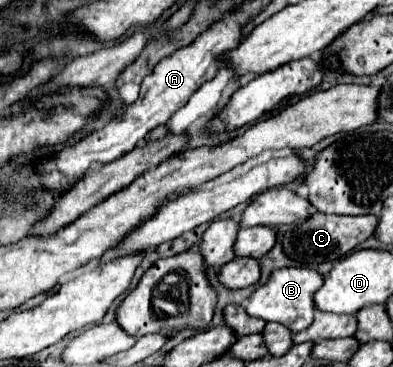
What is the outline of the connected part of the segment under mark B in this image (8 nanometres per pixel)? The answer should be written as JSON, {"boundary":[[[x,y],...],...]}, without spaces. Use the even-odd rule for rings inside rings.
{"boundary":[[[284,267],[284,269],[278,269],[278,271],[274,271],[270,275],[266,285],[258,287],[252,293],[252,299],[250,299],[250,305],[246,307],[246,311],[252,317],[282,323],[292,333],[298,333],[298,331],[306,329],[314,321],[316,303],[312,303],[312,295],[316,293],[316,289],[320,289],[320,285],[324,285],[324,277],[314,269],[308,269],[308,267]]]}

